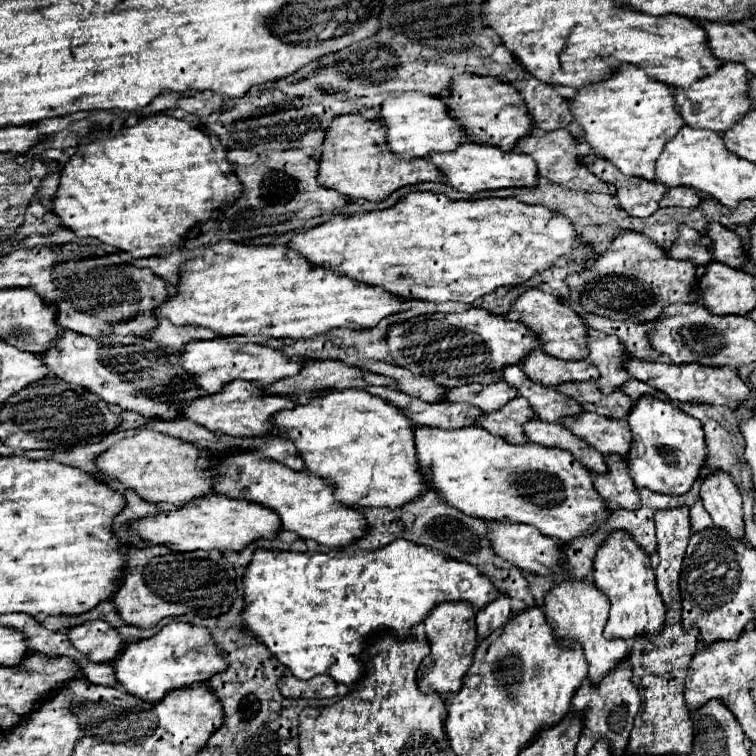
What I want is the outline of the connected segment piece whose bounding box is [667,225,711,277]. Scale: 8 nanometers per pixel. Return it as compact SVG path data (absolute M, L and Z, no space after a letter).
M679 225L679 237L667 249L667 257L693 261L697 265L697 277L701 277L701 273L705 273L705 265L711 261L709 237L687 225Z

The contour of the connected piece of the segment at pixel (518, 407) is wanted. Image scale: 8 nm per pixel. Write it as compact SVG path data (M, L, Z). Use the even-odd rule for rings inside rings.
M515 397L501 409L493 413L481 413L475 423L487 429L493 435L505 437L509 443L525 443L527 437L523 435L521 425L529 419L533 419L535 413L529 409L529 403L523 397Z

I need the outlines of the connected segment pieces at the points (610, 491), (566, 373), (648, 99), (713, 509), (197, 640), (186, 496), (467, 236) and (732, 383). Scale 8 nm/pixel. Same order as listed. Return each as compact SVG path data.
M603 455L607 471L595 473L595 491L603 501L615 503L623 509L637 509L639 497L637 487L629 481L629 473L625 469L625 461L621 455Z
M541 349L529 353L521 361L521 369L533 383L559 385L561 381L589 381L597 377L597 367L585 359L565 361L543 353Z
M619 65L609 77L603 77L597 83L583 85L577 89L577 95L573 99L567 99L569 109L577 121L577 125L583 131L583 139L593 147L593 151L599 153L601 159L613 163L617 169L621 169L625 175L637 175L643 179L653 181L655 173L655 161L663 149L663 145L675 137L677 129L685 125L681 115L675 109L673 89L661 81L655 81L647 77L641 69L633 65Z
M721 469L701 479L701 501L713 519L715 527L725 529L733 537L743 537L741 493L729 473Z
M171 621L157 635L127 643L125 649L113 659L117 683L133 697L147 703L157 703L169 689L189 687L195 681L207 681L209 675L227 667L227 661L219 655L209 631L199 625Z
M141 429L137 435L121 439L111 449L97 455L95 465L99 473L121 481L149 503L183 505L193 497L209 495L213 487L211 477L203 473L211 465L211 455L205 449L199 451L193 443L183 443L175 437L155 433L151 429Z
M409 191L387 209L355 215L333 215L329 221L313 229L293 231L287 247L297 251L309 263L337 271L357 283L381 287L401 299L431 303L443 303L449 299L473 303L497 287L513 287L527 281L537 271L553 265L559 255L567 255L573 261L583 261L587 257L587 251L577 241L571 221L541 205L527 205L513 197L453 201L431 191Z
M631 357L629 361L625 361L625 369L633 379L643 381L657 391L663 391L673 401L705 401L711 405L725 405L725 407L735 409L751 393L751 389L739 379L735 369L731 367L705 367L699 363L675 365L675 363L643 361L643 359Z

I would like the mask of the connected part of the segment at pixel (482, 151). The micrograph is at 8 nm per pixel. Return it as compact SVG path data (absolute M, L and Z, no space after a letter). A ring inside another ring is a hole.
M465 143L459 145L455 151L449 153L431 153L429 161L441 169L445 181L465 193L477 193L485 189L501 189L501 187L533 187L537 179L535 161L529 155L501 151L495 145L479 145L479 143Z

